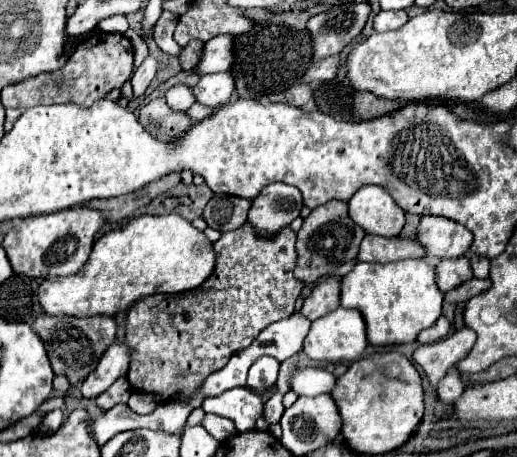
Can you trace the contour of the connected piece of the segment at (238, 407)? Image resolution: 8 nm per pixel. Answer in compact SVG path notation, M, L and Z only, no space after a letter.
M237 386L221 396L205 398L201 408L207 414L219 414L233 420L237 432L249 432L255 428L255 422L263 416L265 400L255 390L249 390L247 386Z

